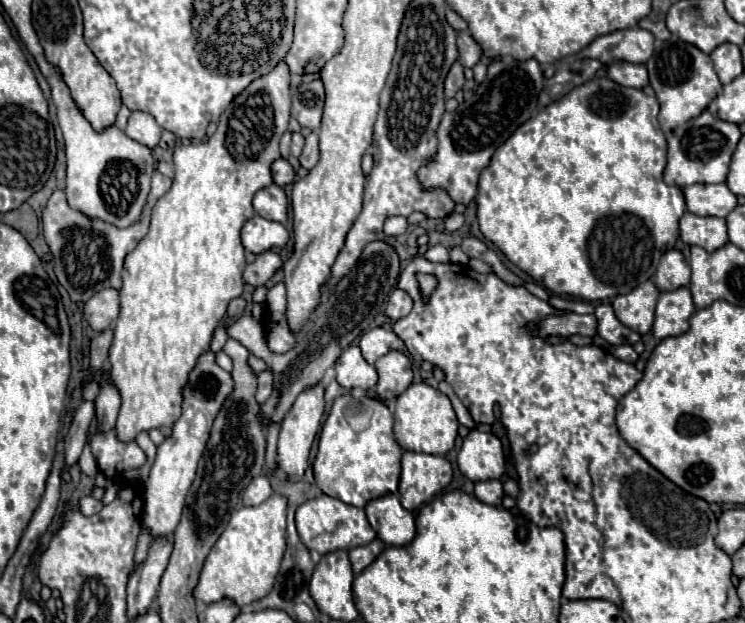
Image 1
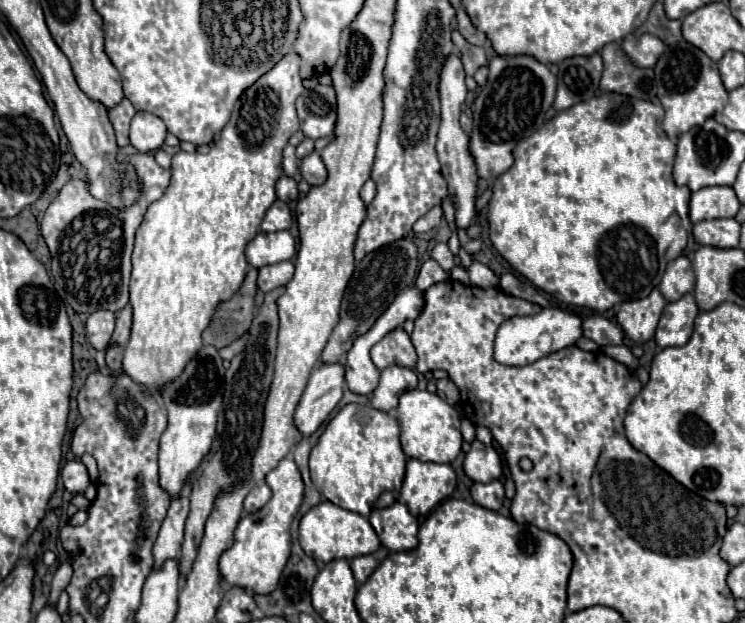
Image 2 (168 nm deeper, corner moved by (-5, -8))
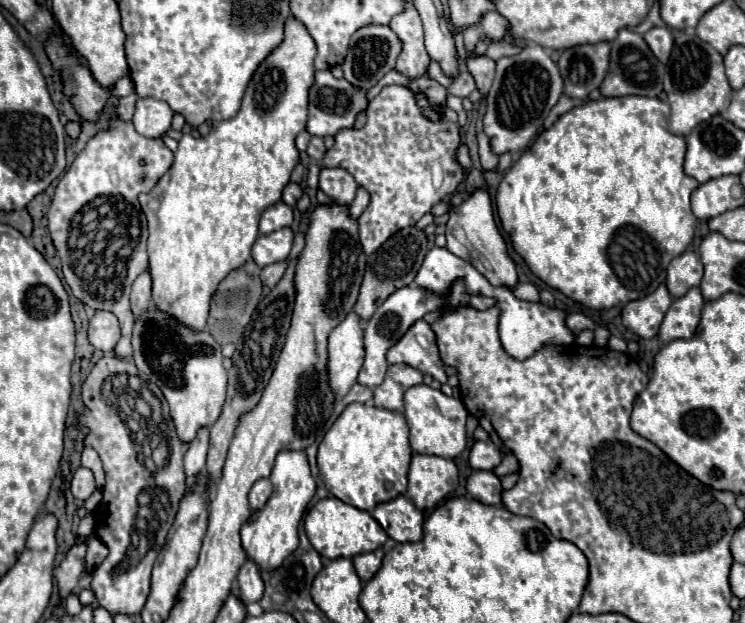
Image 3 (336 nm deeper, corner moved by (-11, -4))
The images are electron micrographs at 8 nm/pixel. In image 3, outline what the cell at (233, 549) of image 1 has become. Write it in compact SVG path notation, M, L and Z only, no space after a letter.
M280 451L274 463L270 481L274 485L274 491L268 503L262 509L254 511L240 529L242 549L246 551L248 559L260 567L260 571L278 569L282 561L296 551L298 523L316 491L316 483L310 475L310 467L304 451Z

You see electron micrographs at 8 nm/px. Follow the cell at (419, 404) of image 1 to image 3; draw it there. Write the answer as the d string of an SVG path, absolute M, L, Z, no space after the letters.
M424 383L414 385L404 393L404 417L410 427L410 445L414 453L454 459L466 449L468 411L460 399L448 397Z

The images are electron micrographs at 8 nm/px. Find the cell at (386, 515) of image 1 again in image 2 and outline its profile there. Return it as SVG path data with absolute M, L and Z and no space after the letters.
M396 501L386 509L372 511L369 521L390 551L410 551L418 545L418 519L410 515L404 503Z

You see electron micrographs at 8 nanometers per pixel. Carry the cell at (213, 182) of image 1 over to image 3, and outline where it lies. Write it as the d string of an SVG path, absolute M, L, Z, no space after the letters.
M288 19L286 31L284 31L284 41L282 45L278 45L256 69L256 73L252 75L252 81L246 89L246 95L242 99L242 107L238 111L238 115L234 119L228 121L220 121L216 125L212 125L210 133L202 139L194 139L192 135L182 135L182 139L178 141L178 151L174 153L174 165L168 169L168 173L162 177L162 187L160 183L156 183L156 187L150 193L142 193L140 195L140 205L142 211L148 219L148 273L152 277L152 303L158 311L168 313L172 319L176 319L178 323L186 325L188 329L204 329L206 327L206 319L208 319L208 309L210 309L210 299L216 291L216 287L220 285L220 281L226 279L226 275L234 269L240 269L248 259L250 259L250 249L258 237L258 223L262 213L274 205L280 197L282 197L282 189L284 185L290 181L290 173L294 169L294 165L298 163L296 157L296 145L294 139L296 135L306 129L306 117L308 117L308 89L312 85L312 77L314 77L314 55L316 55L316 45L310 37L310 33L304 29L304 25L300 25L296 19Z

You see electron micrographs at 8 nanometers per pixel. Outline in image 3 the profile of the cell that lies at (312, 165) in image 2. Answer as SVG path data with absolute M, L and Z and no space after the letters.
M320 167L320 189L340 205L350 205L358 183L346 169Z

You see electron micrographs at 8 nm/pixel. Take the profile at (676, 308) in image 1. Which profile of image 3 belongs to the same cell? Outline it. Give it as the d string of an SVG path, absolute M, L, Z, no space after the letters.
M692 287L684 297L674 299L660 325L660 341L670 343L674 339L692 339L700 321L702 305L704 297L698 287Z

